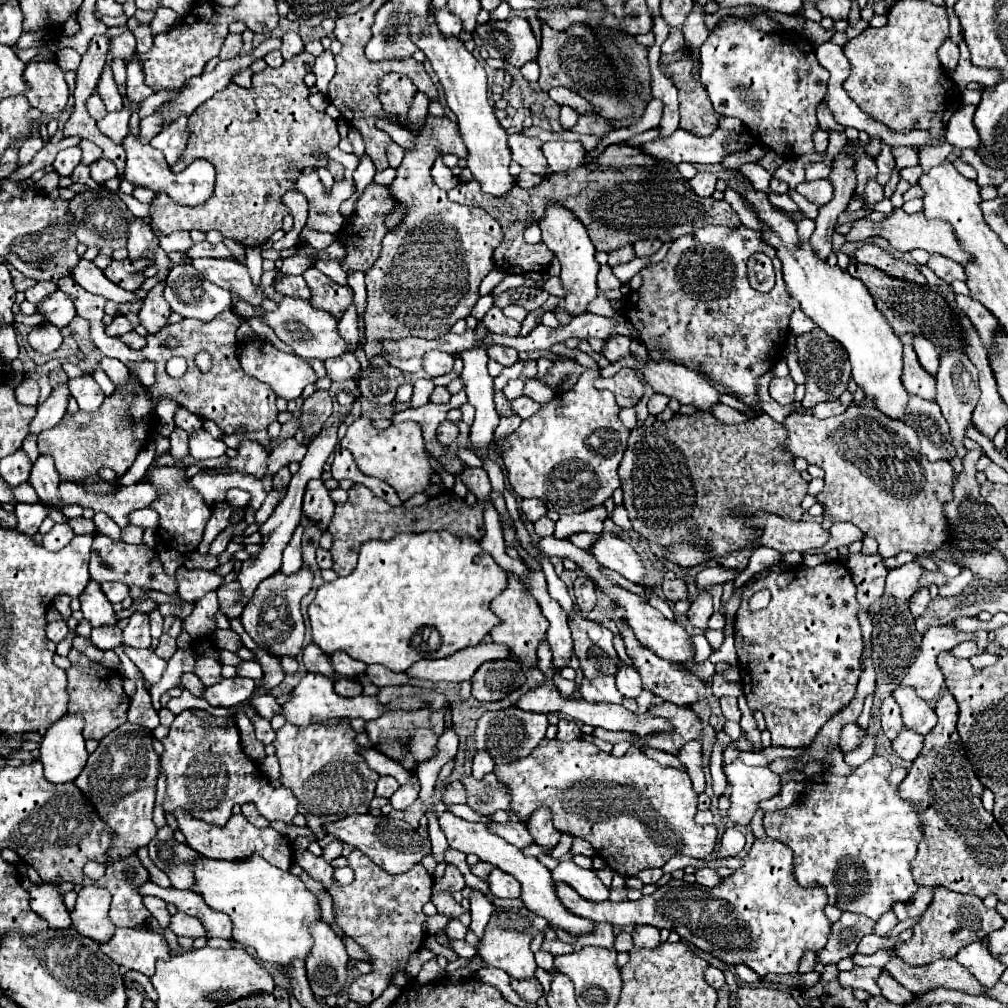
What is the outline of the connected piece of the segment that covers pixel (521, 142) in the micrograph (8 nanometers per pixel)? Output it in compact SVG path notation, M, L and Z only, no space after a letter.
M511 134L509 136L509 148L511 148L513 160L517 164L521 164L523 170L539 174L539 176L549 174L547 160L545 160L545 156L541 152L541 140L527 138L523 134Z

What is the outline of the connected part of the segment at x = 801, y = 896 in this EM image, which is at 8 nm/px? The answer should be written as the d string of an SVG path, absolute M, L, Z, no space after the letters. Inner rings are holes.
M769 836L755 840L753 848L741 858L743 866L737 868L731 876L723 878L723 884L717 888L705 888L701 884L689 884L685 880L669 880L665 886L659 886L651 896L643 896L641 900L603 900L601 904L593 904L577 896L573 888L557 882L557 896L565 902L577 916L585 916L593 922L609 922L613 926L639 926L649 924L655 928L667 928L669 932L677 932L681 940L709 952L729 966L745 964L755 970L759 976L767 974L795 974L799 970L799 962L805 952L819 952L827 944L827 936L831 930L831 922L825 918L823 908L827 904L827 896L823 888L801 888L793 876L793 852L783 844Z

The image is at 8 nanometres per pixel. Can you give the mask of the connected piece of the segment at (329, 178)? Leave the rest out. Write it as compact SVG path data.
M308 167L308 168L305 168L303 170L303 173L304 174L310 174L310 173L315 172L315 171L319 175L322 183L324 184L323 186L327 189L331 189L333 187L333 184L335 181L334 181L333 176L331 175L331 173L327 169Z

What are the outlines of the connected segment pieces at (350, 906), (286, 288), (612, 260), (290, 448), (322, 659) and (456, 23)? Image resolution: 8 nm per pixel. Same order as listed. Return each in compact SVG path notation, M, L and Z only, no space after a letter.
M353 850L349 854L349 866L355 872L355 880L347 886L341 886L333 878L333 866L329 866L321 856L313 856L311 852L295 852L295 862L317 882L325 886L325 890L331 894L335 912L337 912L337 924L341 930L351 936L369 956L371 972L359 976L347 990L349 998L361 1004L369 1004L375 998L383 994L383 990L393 982L393 976L403 972L407 968L409 956L423 948L425 942L425 920L423 906L431 900L431 888L433 878L423 868L423 864L415 864L413 870L397 876L389 876L385 870L377 868L369 856L363 852Z
M283 276L281 282L273 284L279 292L283 292L285 296L293 296L293 298L301 298L301 300L309 300L311 298L311 290L305 284L303 276Z
M623 246L623 248L617 248L613 252L609 252L609 266L617 266L617 264L625 264L629 260L635 258L635 252L633 252L633 246Z
M287 438L285 442L281 442L271 454L269 454L269 462L267 462L267 476L275 476L277 470L281 470L283 466L287 466L289 462L301 462L305 456L305 446L297 444L295 438Z
M309 644L307 648L303 648L303 664L307 668L307 672L315 672L315 674L323 674L329 676L331 680L335 680L335 672L333 672L333 664L329 660L329 656L325 656L315 644Z
M441 8L439 12L435 12L435 20L437 20L437 28L443 32L443 36L447 38L459 38L461 32L461 20L457 16L453 16L451 12L445 12L447 8Z

